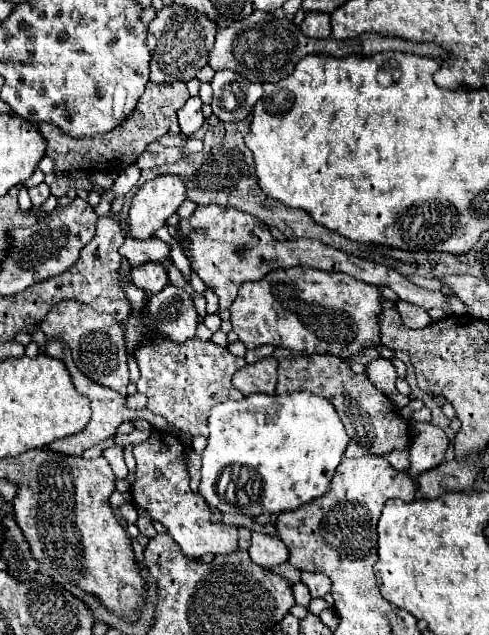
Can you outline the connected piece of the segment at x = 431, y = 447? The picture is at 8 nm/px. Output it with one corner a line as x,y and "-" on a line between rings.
412,422
414,438
410,446
410,476
418,476
444,460
450,444
442,428
432,422

